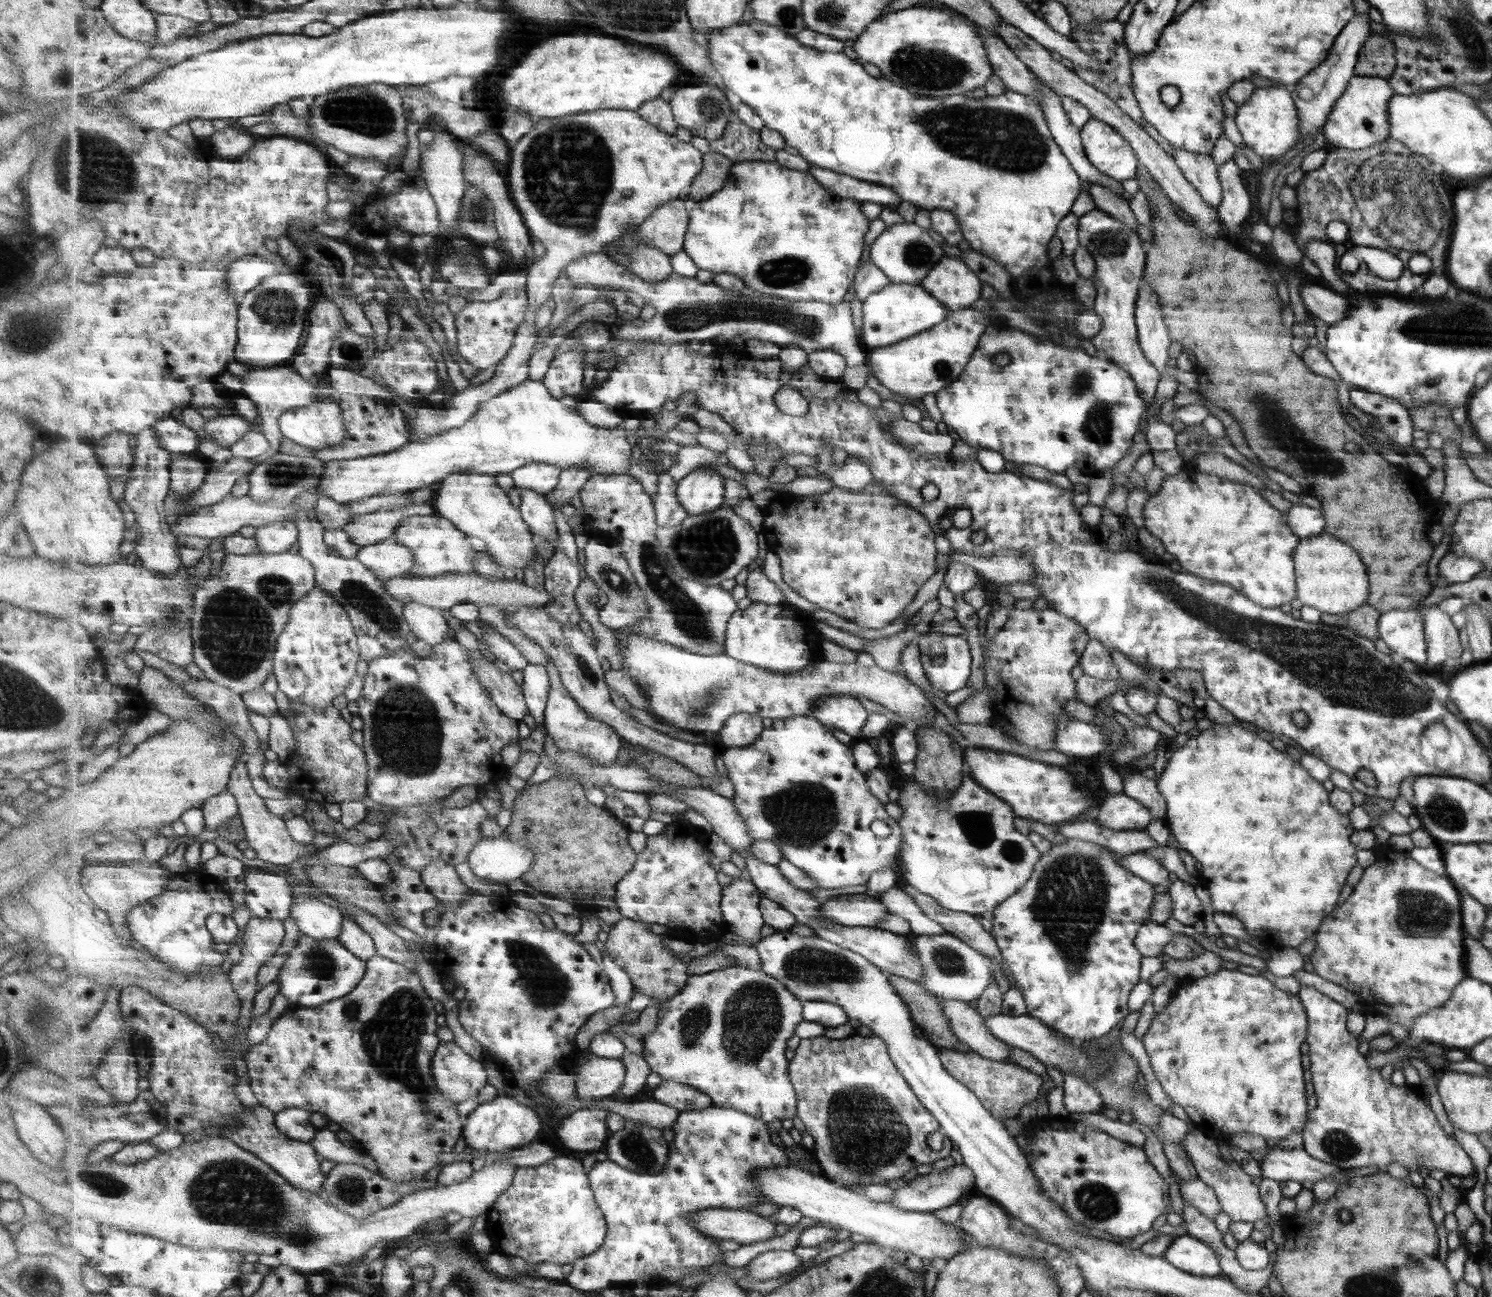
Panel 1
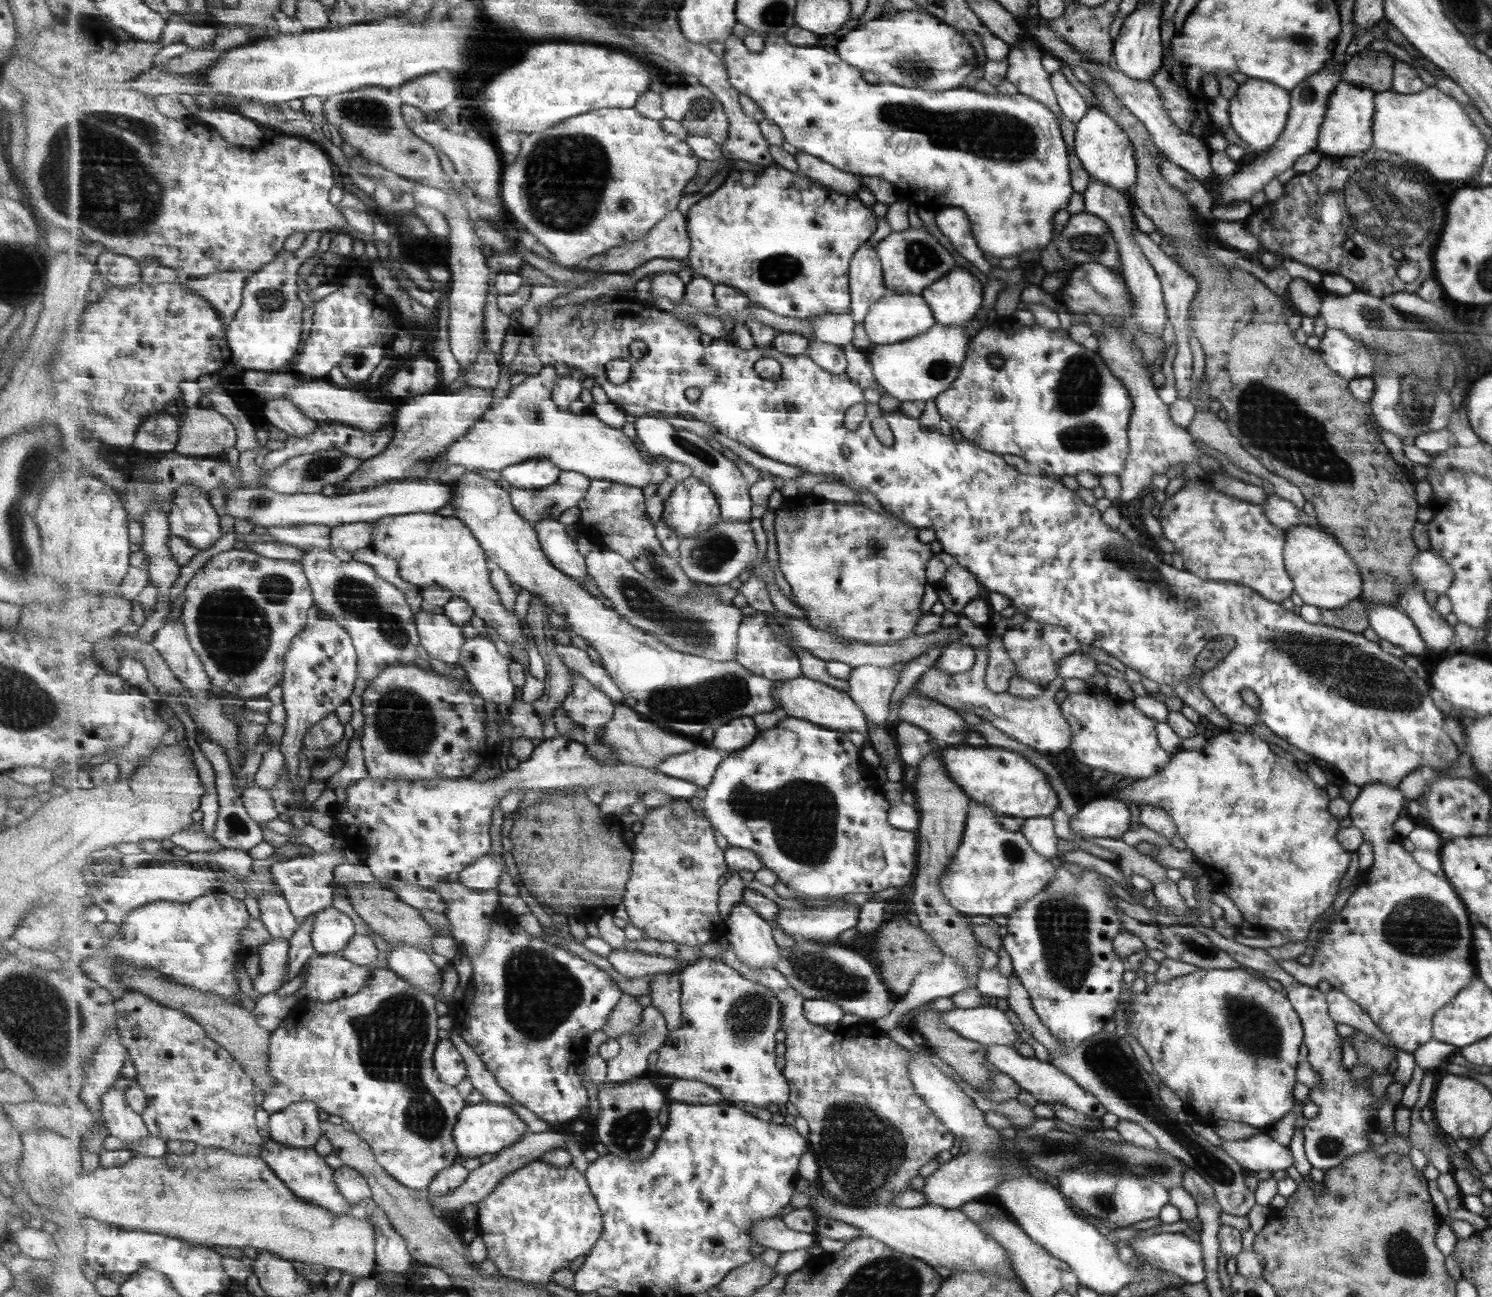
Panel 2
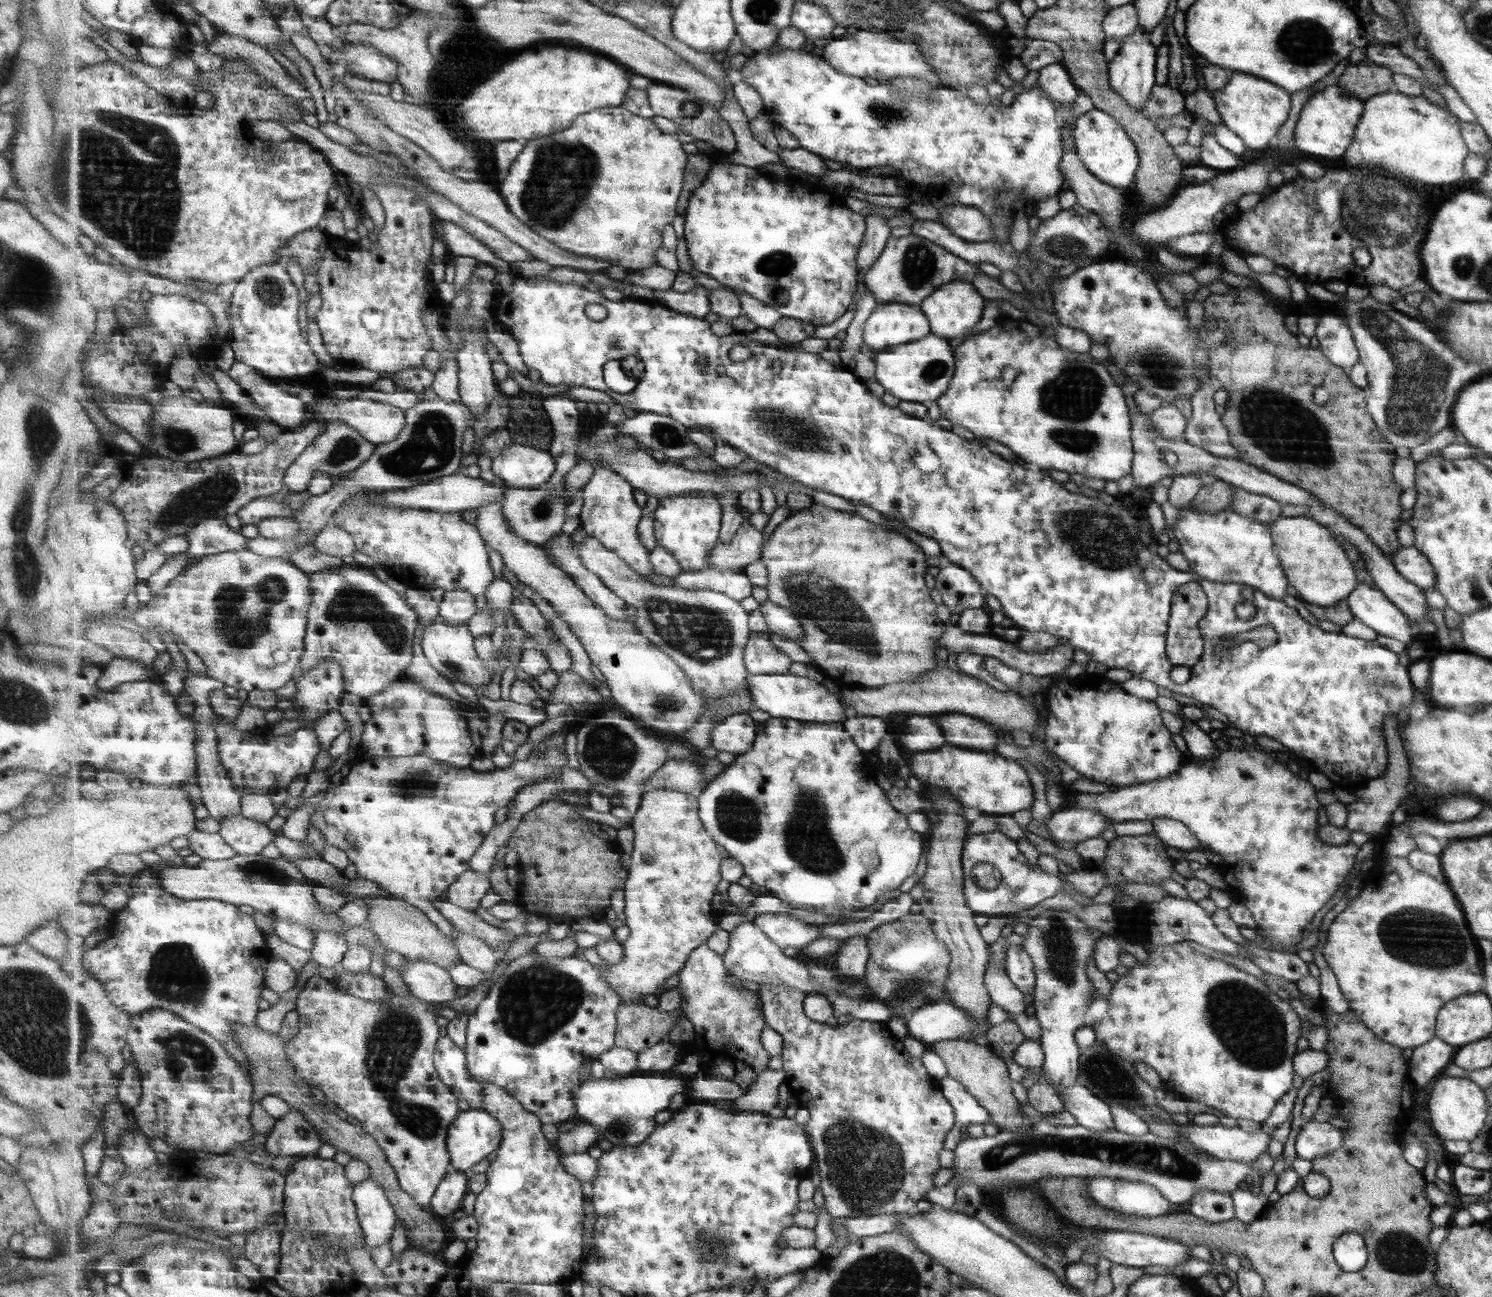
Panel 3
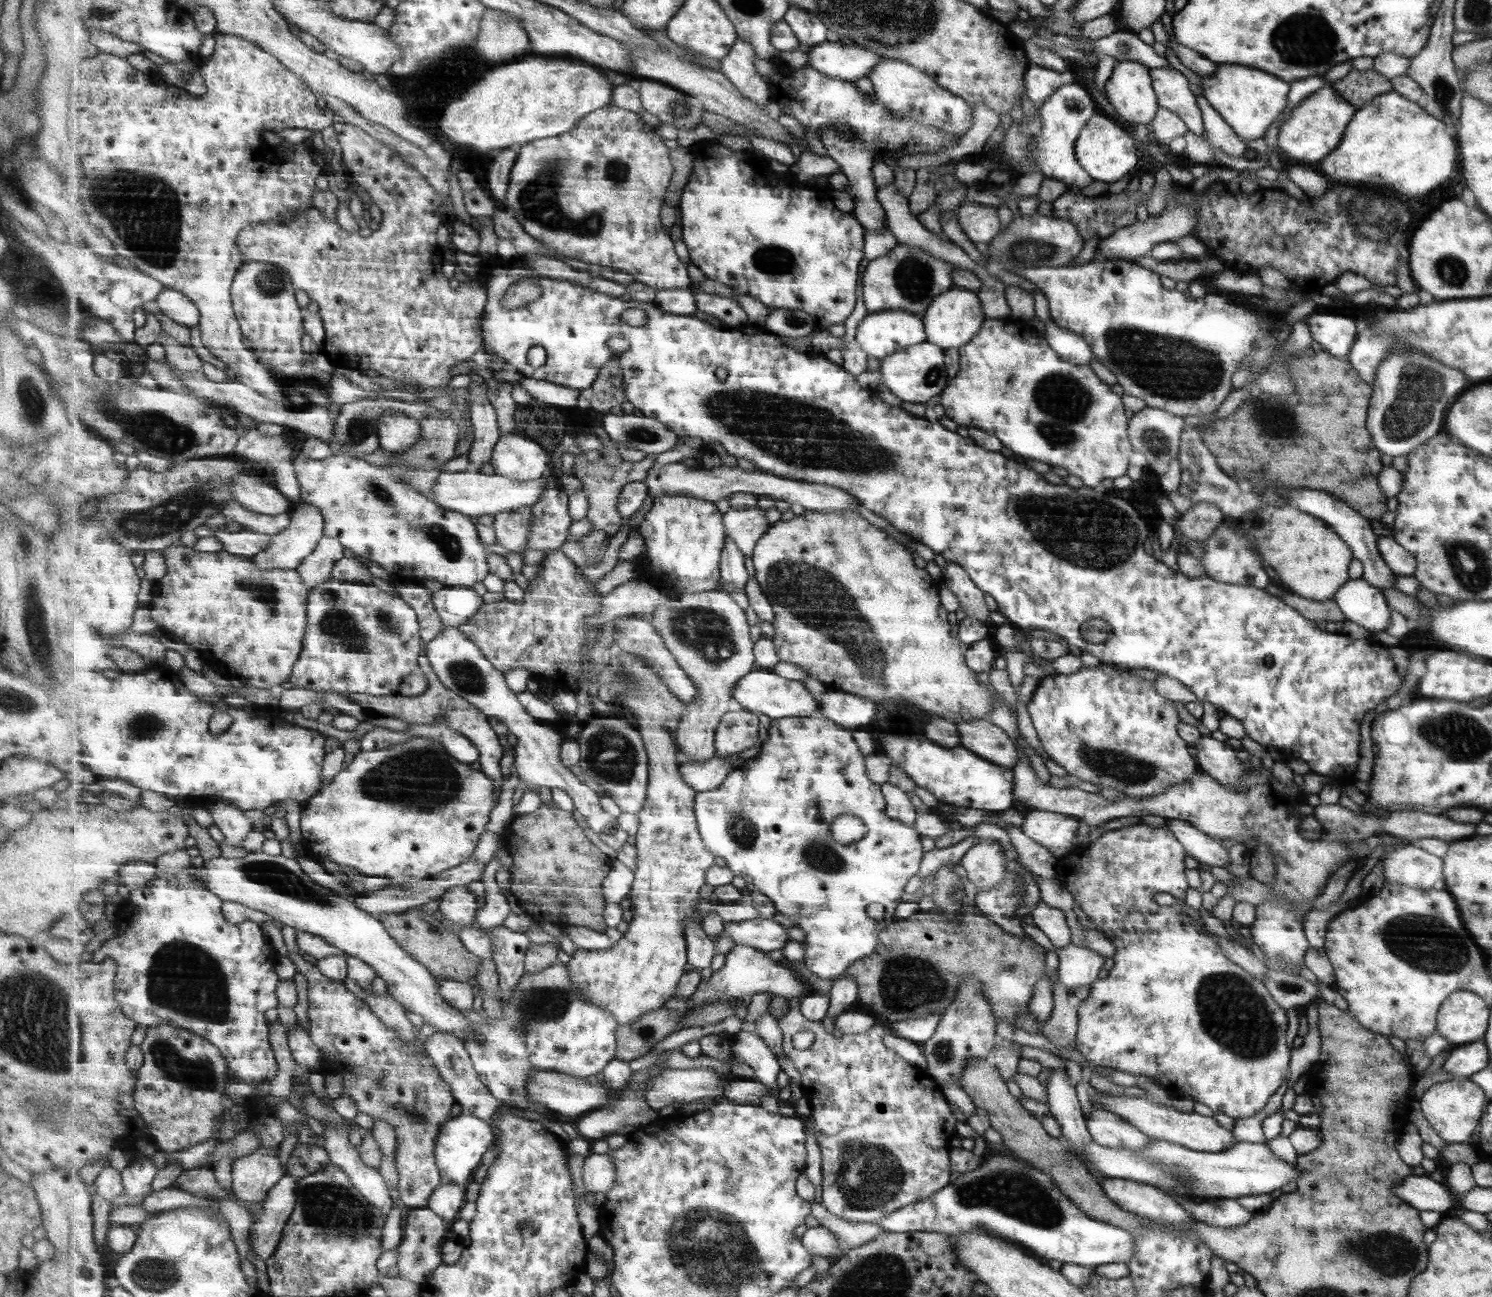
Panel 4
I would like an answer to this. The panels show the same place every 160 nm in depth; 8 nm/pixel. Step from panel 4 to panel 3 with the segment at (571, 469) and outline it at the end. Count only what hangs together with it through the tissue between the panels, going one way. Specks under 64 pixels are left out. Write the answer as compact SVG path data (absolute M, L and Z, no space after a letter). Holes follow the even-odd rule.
M603 465L597 467L595 476L585 485L584 505L579 517L582 530L591 537L598 538L609 550L615 551L628 566L639 574L647 575L652 572L649 562L649 551L639 540L638 524L641 522L643 508L635 502L634 486L621 473L612 471Z

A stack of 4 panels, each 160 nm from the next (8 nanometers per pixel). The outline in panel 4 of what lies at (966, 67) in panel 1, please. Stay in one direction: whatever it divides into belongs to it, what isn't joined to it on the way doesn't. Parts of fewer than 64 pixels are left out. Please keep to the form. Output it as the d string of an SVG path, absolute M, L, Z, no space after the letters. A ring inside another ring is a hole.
M825 41L812 47L807 55L807 63L815 70L843 81L856 81L863 76L867 77L873 65L882 59L880 54L875 54L864 45L843 45L841 41Z

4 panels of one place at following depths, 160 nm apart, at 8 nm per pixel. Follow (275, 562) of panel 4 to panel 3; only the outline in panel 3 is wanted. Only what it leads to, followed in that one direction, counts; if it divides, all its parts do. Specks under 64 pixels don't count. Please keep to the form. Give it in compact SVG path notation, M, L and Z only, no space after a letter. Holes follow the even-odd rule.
M437 396L432 400L421 398L415 408L405 413L407 426L395 442L377 446L373 456L370 456L367 462L364 462L357 470L345 473L346 478L335 484L335 487L315 492L313 498L307 500L307 506L297 516L300 524L298 535L284 539L268 539L259 534L255 538L248 538L248 549L263 557L287 559L298 548L308 546L314 534L318 536L324 528L333 523L333 516L345 504L345 500L351 498L351 494L357 494L357 491L381 493L393 490L403 491L457 472L461 458L464 456L464 436L477 418L473 411L467 405L463 405L462 401L451 403Z

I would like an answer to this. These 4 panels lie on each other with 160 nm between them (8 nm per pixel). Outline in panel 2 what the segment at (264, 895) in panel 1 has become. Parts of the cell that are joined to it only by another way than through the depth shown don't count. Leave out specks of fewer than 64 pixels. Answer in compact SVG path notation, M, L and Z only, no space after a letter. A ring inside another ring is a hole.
M275 889L269 890L258 902L260 921L275 938L291 940L291 936L299 930L299 922L291 912L283 893Z

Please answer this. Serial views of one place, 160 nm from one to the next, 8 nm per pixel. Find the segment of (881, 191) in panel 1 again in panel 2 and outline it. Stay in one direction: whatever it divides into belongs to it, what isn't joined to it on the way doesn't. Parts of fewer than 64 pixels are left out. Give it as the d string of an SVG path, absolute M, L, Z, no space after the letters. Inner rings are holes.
M798 151L793 158L797 158L798 172L801 175L807 176L843 195L855 194L858 197L859 189L863 186L859 175L843 172L833 164L828 164L803 151Z

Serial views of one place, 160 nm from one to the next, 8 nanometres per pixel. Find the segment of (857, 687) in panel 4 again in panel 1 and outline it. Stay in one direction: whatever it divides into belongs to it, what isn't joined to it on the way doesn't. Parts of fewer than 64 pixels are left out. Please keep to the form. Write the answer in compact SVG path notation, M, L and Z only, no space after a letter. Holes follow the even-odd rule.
M871 483L863 491L857 493L847 490L847 488L839 488L834 486L831 491L825 495L819 496L800 496L791 493L779 493L775 498L775 501L764 510L765 517L765 531L763 534L765 548L776 553L781 560L781 572L783 574L784 582L797 592L800 596L804 597L808 601L815 604L821 610L828 610L834 612L840 617L846 619L849 622L853 622L863 628L873 628L873 630L879 630L883 626L887 626L889 622L893 622L895 618L905 610L905 606L909 602L913 602L915 598L915 592L923 586L923 582L935 574L935 547L933 545L933 539L936 536L934 528L925 522L925 519L917 513L905 506L905 503L897 501L893 496L889 495L889 491L885 491L885 488L881 488L878 484Z

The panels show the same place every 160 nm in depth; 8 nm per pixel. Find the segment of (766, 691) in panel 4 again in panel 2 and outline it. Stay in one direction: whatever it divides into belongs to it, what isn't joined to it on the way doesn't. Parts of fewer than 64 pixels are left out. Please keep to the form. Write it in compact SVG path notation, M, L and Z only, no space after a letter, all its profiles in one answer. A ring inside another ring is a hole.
M808 676L782 681L774 688L774 699L780 705L782 716L800 718L817 723L822 727L842 733L860 732L869 736L869 725L864 710L849 696L846 691L837 690L824 682L811 680Z

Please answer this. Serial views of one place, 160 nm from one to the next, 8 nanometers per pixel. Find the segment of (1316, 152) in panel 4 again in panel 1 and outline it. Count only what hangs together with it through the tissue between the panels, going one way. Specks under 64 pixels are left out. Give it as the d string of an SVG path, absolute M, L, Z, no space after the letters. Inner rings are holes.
M1353 75L1344 93L1335 101L1322 126L1324 142L1334 148L1361 150L1389 138L1387 104L1392 94L1388 81L1382 78Z

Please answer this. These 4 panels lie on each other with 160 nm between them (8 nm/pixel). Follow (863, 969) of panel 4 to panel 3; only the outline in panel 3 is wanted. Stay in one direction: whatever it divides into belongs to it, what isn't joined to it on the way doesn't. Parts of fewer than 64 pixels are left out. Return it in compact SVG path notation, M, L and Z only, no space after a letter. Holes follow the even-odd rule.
M910 913L894 922L876 926L868 934L868 947L870 955L864 983L873 994L871 1000L888 1006L892 1010L892 1018L905 1021L912 1012L928 1002L944 1000L950 952L933 934L930 923L920 913Z

